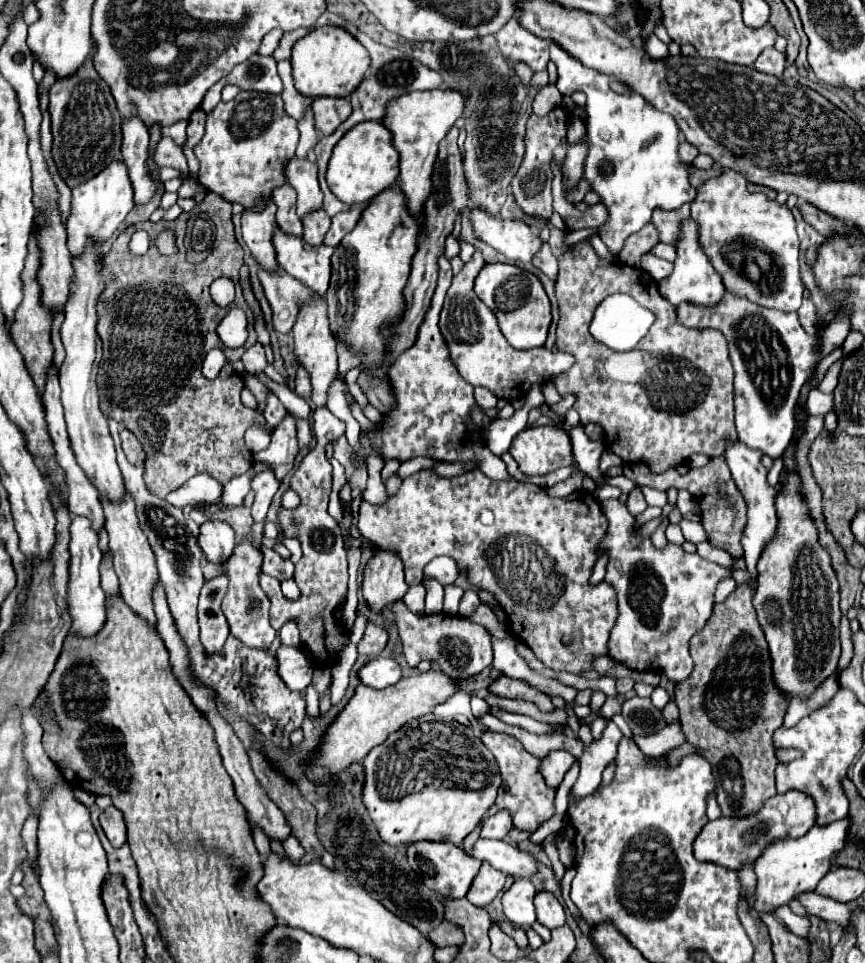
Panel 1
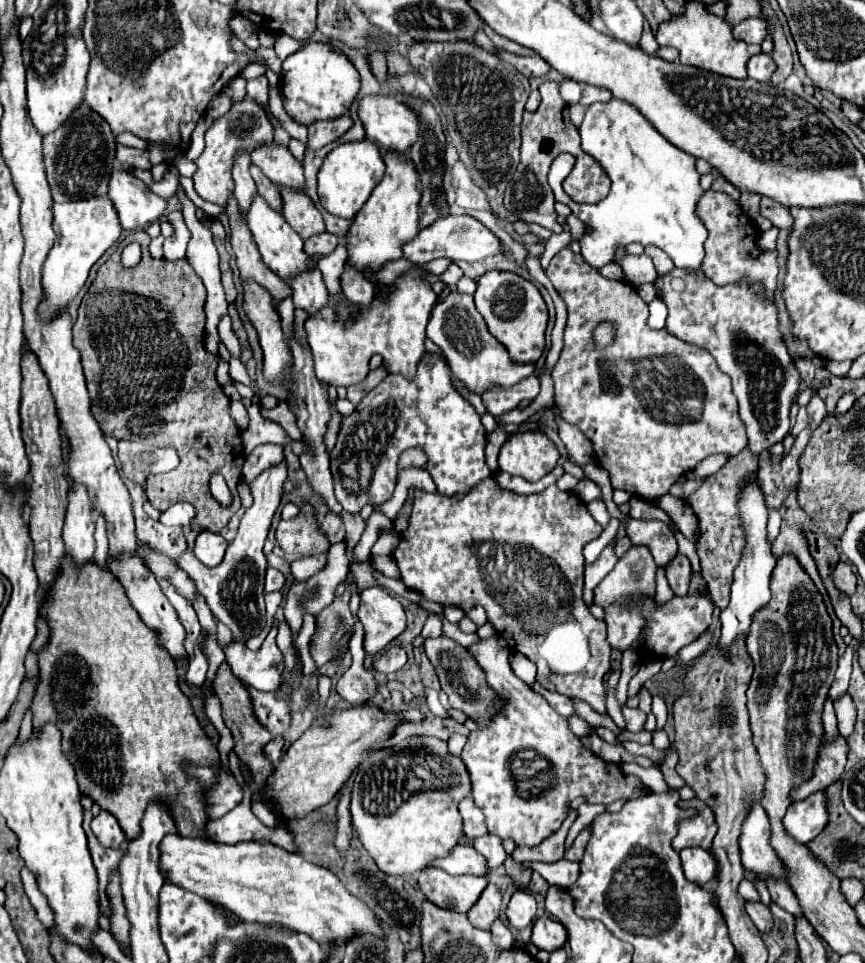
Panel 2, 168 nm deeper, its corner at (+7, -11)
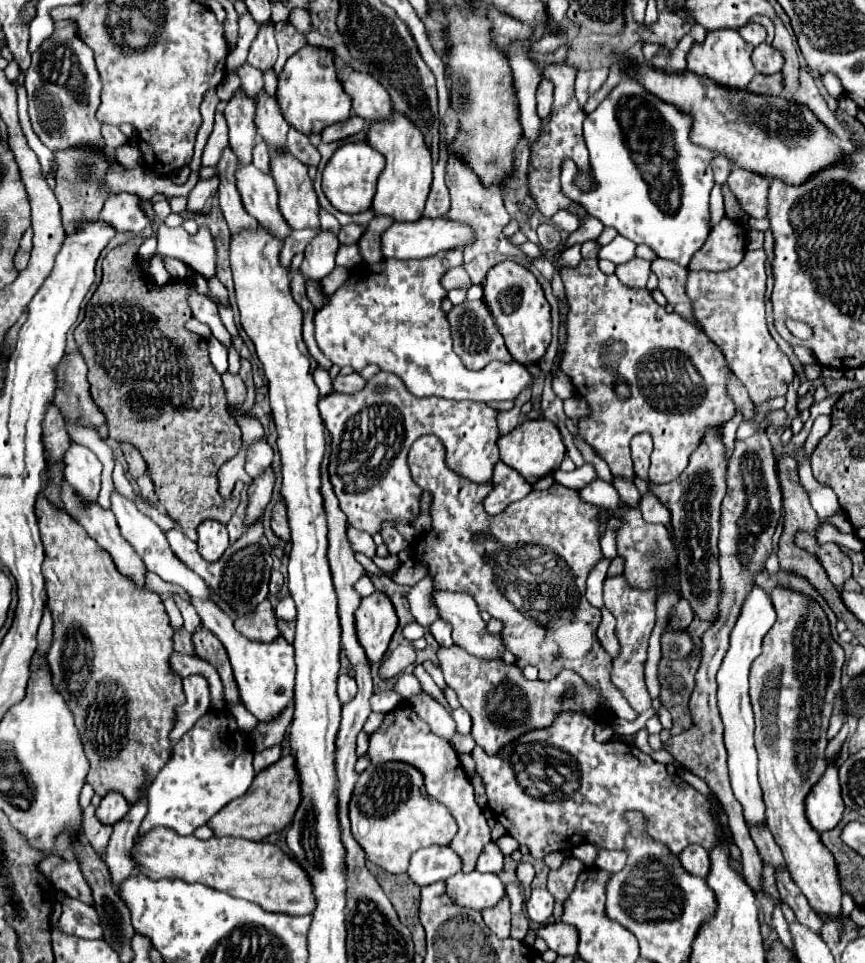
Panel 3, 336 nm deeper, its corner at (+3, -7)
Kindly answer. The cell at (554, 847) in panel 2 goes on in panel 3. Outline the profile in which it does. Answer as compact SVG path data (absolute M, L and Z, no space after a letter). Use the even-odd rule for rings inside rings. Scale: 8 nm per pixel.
M503 835L503 837L497 841L497 845L499 845L499 849L503 851L503 855L505 855L505 857L511 857L511 853L519 849L517 839L513 839L511 835Z

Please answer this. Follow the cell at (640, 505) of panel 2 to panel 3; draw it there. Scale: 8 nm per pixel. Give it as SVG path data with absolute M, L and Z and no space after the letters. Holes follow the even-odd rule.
M615 477L615 483L613 483L613 485L615 485L615 489L619 491L619 495L621 495L621 499L625 501L627 507L631 507L631 509L639 509L641 495L639 495L639 491L637 491L637 487L635 487L633 483Z

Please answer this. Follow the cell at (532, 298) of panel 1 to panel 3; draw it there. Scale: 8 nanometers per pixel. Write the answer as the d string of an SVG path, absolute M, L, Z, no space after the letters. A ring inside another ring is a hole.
M503 261L489 269L483 283L483 301L487 303L513 359L521 365L537 363L551 343L551 307L535 275L515 261Z

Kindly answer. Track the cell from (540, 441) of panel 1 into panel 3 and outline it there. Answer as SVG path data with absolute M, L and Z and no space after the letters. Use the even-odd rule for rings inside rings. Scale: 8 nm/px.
M547 419L523 421L513 431L499 437L497 445L499 445L499 451L501 451L501 461L505 465L509 465L511 469L519 471L525 477L525 481L531 483L531 485L537 483L541 477L557 471L563 457L565 457L565 445L563 445L561 433L555 427L555 423L551 423Z

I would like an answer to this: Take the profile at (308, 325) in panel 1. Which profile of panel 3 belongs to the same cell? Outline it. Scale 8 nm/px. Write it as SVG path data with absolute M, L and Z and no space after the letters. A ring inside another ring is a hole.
M319 231L319 237L311 241L311 245L305 249L305 259L299 267L305 279L321 281L335 269L335 251L339 247L339 241L329 231Z

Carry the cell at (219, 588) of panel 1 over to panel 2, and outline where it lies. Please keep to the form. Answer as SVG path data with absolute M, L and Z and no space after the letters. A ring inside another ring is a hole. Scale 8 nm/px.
M195 647L195 657L189 663L189 671L187 671L187 683L193 687L201 687L205 683L205 675L207 675L207 659L201 653L201 649Z

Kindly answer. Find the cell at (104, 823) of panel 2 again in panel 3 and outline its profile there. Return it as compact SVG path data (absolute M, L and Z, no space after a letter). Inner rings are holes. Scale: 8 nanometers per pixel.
M107 793L103 799L101 799L101 805L97 807L97 819L103 823L103 825L115 825L117 821L125 819L129 813L129 803L125 801L123 795L119 793Z

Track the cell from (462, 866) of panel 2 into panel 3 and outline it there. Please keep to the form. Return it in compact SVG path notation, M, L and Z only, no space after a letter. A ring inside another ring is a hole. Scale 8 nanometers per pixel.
M431 845L425 849L419 849L413 857L411 857L411 865L409 865L409 877L417 883L417 885L429 885L435 881L445 881L447 877L455 875L461 871L461 857L449 849L449 845L439 847L439 845Z

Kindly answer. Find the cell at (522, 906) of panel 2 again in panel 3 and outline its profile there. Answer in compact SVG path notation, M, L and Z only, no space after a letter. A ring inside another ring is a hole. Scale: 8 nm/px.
M531 889L531 897L525 903L525 911L531 921L543 925L553 913L553 895L547 889Z

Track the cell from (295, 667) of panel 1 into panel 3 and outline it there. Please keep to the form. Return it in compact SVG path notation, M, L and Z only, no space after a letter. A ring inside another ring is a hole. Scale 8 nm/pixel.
M283 597L279 601L279 605L275 607L275 615L277 615L277 619L281 619L285 623L295 621L295 603L291 601L291 597Z

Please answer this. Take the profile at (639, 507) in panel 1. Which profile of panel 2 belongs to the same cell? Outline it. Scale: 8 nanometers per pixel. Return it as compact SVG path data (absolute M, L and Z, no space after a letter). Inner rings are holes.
M631 519L627 527L627 535L633 545L645 545L655 557L657 567L667 569L667 565L677 555L677 541L663 521L635 521Z

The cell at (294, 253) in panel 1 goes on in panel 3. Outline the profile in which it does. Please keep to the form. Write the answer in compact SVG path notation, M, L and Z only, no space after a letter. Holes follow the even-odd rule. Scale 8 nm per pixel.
M253 165L237 167L237 187L243 199L243 207L259 221L259 227L271 233L275 239L285 241L291 235L291 227L279 213L275 181Z

